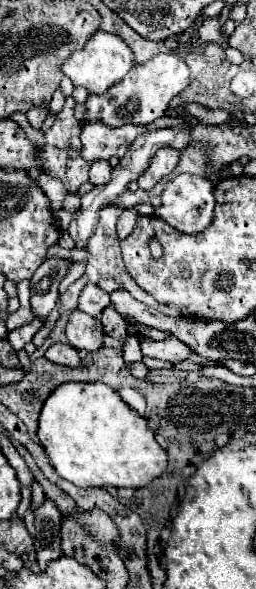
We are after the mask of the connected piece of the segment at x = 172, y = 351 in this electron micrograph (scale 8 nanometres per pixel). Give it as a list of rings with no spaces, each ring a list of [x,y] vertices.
[[[142,337],[140,339],[140,349],[144,357],[152,357],[152,359],[162,359],[162,361],[184,361],[192,351],[176,337],[164,339],[164,341],[156,341],[152,337]]]

